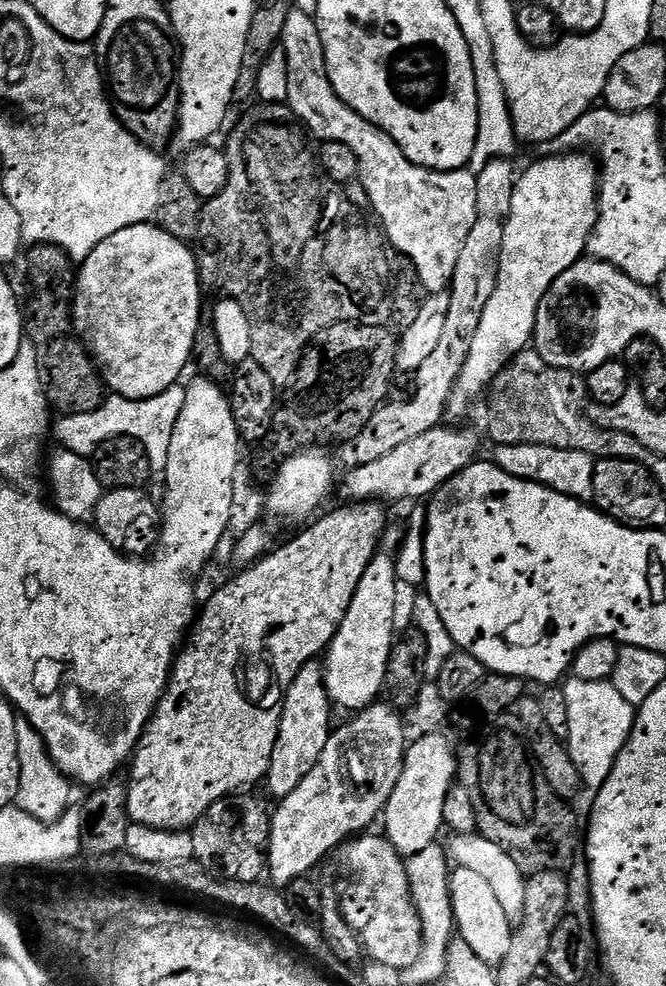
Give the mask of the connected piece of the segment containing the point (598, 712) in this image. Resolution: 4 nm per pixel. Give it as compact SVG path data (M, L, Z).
M575 678L563 681L566 698L566 747L585 789L598 790L610 778L618 754L626 746L636 721L637 709L609 681L582 682Z

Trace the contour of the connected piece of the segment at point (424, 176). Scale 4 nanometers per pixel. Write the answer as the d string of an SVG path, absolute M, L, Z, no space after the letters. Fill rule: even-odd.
M292 10L290 12L289 17L286 18L285 30L282 37L282 50L288 59L287 107L291 108L297 120L304 125L305 129L311 130L313 133L316 131L317 134L320 135L319 139L321 141L333 140L334 142L342 142L346 146L350 146L350 150L354 150L354 154L360 163L360 175L358 179L360 183L366 186L366 194L372 203L371 211L375 213L377 219L380 221L385 234L388 236L389 242L393 245L399 255L411 258L418 274L420 275L420 279L424 283L425 288L428 289L429 293L445 291L445 289L451 285L452 275L454 274L456 263L458 262L458 254L462 254L462 246L466 242L466 234L470 234L470 230L474 226L474 218L478 214L478 182L476 181L476 174L469 170L461 170L459 172L434 172L431 168L423 168L414 162L410 162L404 157L402 149L399 148L381 128L377 128L376 125L372 124L370 121L362 119L356 111L348 107L348 105L341 100L340 96L335 93L330 78L328 77L327 66L325 64L326 49L322 44L322 38L319 36L318 26L313 17L310 18L306 13L298 12L298 10Z

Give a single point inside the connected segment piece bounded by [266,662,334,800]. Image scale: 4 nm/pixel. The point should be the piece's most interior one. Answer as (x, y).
(306, 718)

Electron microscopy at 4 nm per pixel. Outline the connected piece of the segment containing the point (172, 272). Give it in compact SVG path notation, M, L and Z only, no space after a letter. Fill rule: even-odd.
M134 224L131 231L122 232L118 236L112 237L103 247L97 247L79 265L74 289L74 299L72 301L72 319L77 336L84 341L84 347L88 349L89 356L95 363L104 365L105 375L112 382L111 391L118 396L124 396L127 400L144 400L152 396L162 394L171 384L177 383L181 379L184 367L189 367L192 358L192 347L194 346L194 334L200 325L200 292L202 293L202 281L198 271L198 260L187 243L178 238L174 238L152 224Z

